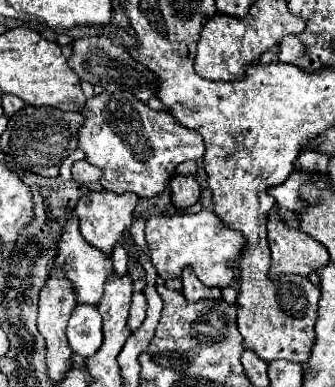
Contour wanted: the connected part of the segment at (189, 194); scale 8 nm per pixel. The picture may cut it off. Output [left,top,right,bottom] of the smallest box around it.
[170,176,200,210]

